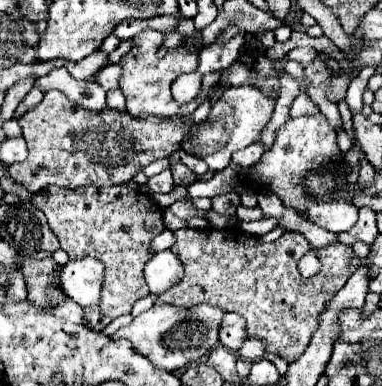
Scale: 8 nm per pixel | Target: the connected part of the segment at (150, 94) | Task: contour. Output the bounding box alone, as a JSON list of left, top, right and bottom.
[120,29,220,117]

